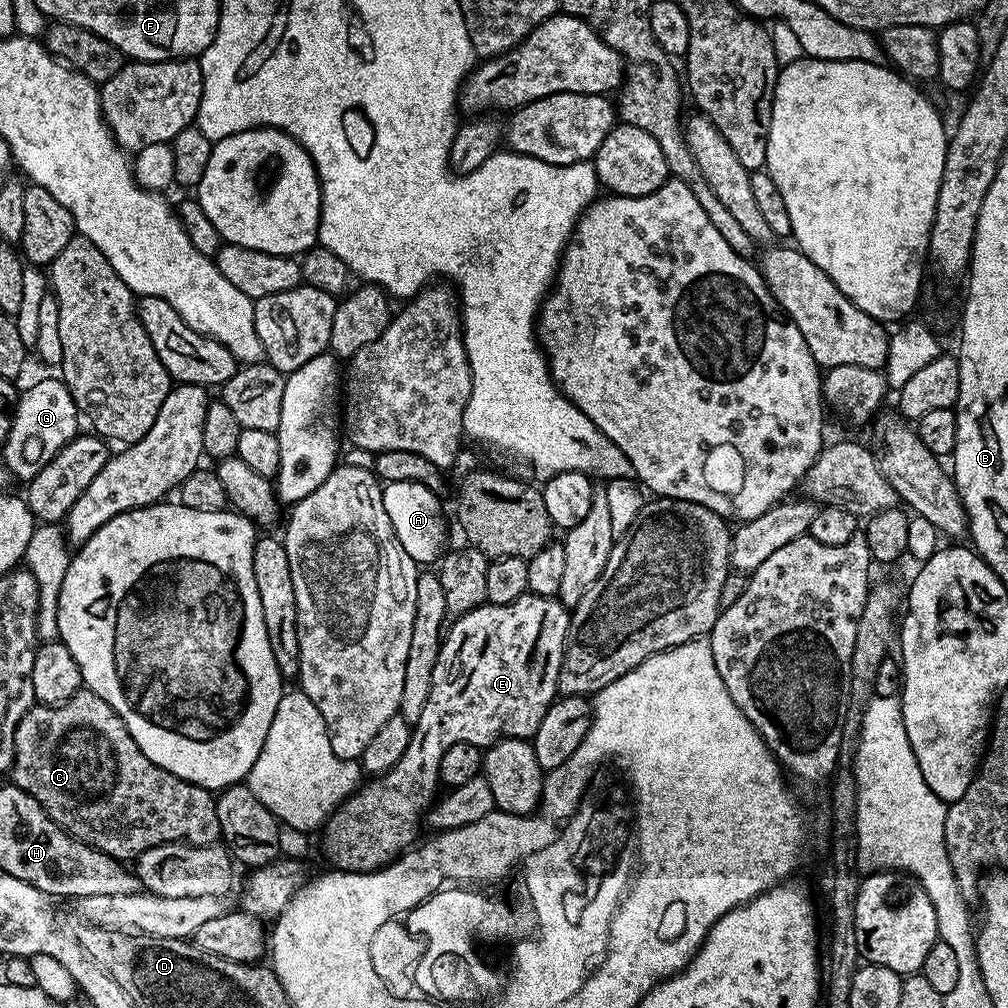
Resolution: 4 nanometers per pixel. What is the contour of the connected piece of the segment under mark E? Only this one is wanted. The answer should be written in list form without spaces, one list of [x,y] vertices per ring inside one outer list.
[[[531,594],[519,596],[514,602],[510,602],[509,604],[490,604],[485,602],[481,604],[480,607],[467,612],[466,615],[451,621],[450,627],[447,629],[446,635],[443,637],[440,645],[438,662],[434,662],[430,698],[426,698],[426,706],[422,706],[422,714],[412,729],[410,746],[406,746],[406,754],[402,754],[402,758],[388,772],[381,772],[375,778],[369,779],[372,780],[369,784],[367,784],[367,782],[361,783],[359,788],[332,812],[323,825],[324,852],[336,863],[333,865],[335,865],[339,871],[374,872],[377,868],[385,868],[386,865],[397,860],[400,856],[404,855],[405,852],[409,851],[409,849],[421,839],[420,822],[422,826],[422,821],[425,819],[426,813],[437,799],[438,792],[436,792],[436,788],[439,789],[441,787],[440,763],[442,762],[442,754],[446,754],[446,750],[450,750],[450,746],[454,746],[458,742],[473,742],[474,734],[472,734],[472,724],[492,724],[499,716],[504,715],[512,716],[512,720],[516,724],[535,726],[542,722],[546,710],[558,696],[556,683],[558,682],[558,670],[564,661],[564,645],[568,642],[569,623],[569,609],[565,608],[559,599],[551,596],[533,596]]]

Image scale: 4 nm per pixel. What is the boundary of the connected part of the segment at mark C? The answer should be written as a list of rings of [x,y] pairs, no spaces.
[[[81,690],[74,693],[64,704],[53,706],[51,704],[37,703],[22,718],[22,722],[18,722],[18,730],[14,734],[14,750],[16,753],[10,769],[11,783],[15,787],[21,788],[26,794],[34,797],[46,810],[48,817],[59,828],[69,832],[75,840],[81,840],[84,844],[104,852],[107,856],[113,856],[118,861],[135,861],[146,850],[150,850],[154,846],[162,846],[163,844],[193,844],[195,848],[207,848],[209,844],[215,844],[221,839],[216,796],[209,789],[186,782],[182,778],[162,770],[162,766],[150,762],[150,758],[146,758],[146,754],[142,754],[138,742],[134,742],[134,738],[130,738],[130,730],[126,730],[122,718],[118,718],[115,710],[106,702],[102,702],[102,698],[98,698],[98,694]]]

